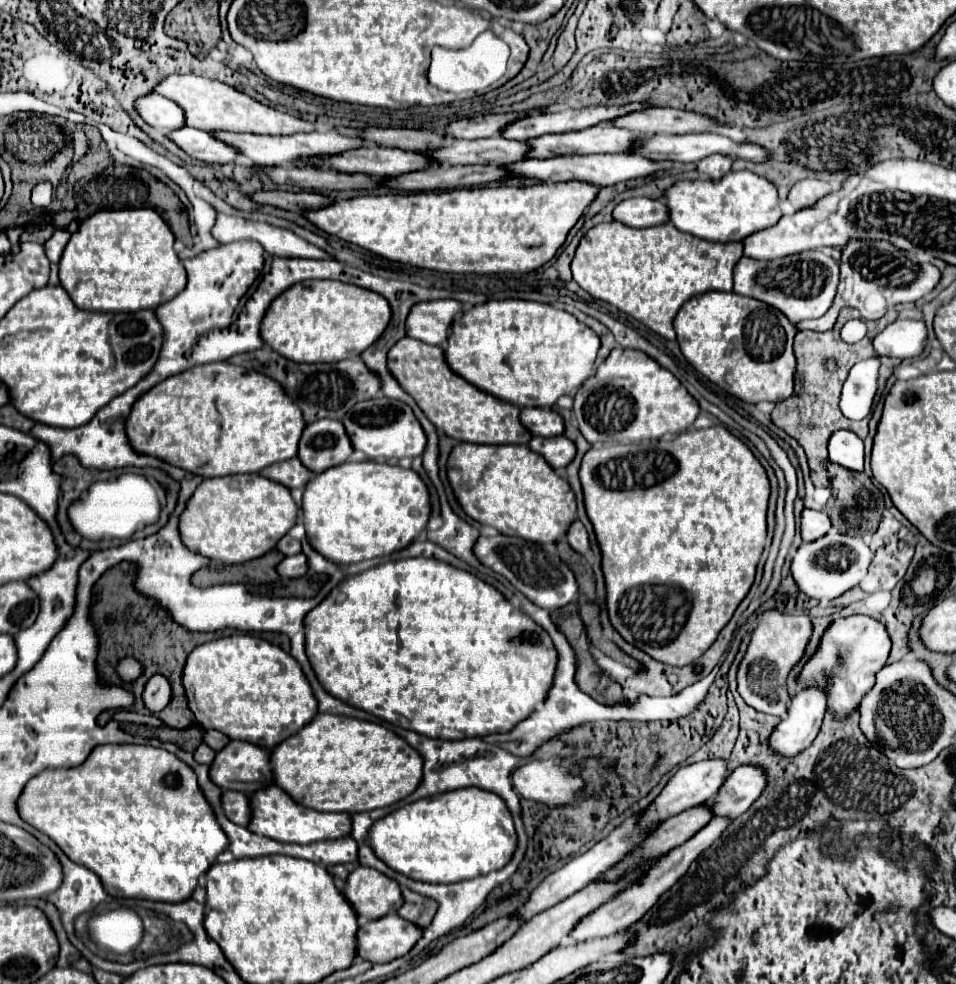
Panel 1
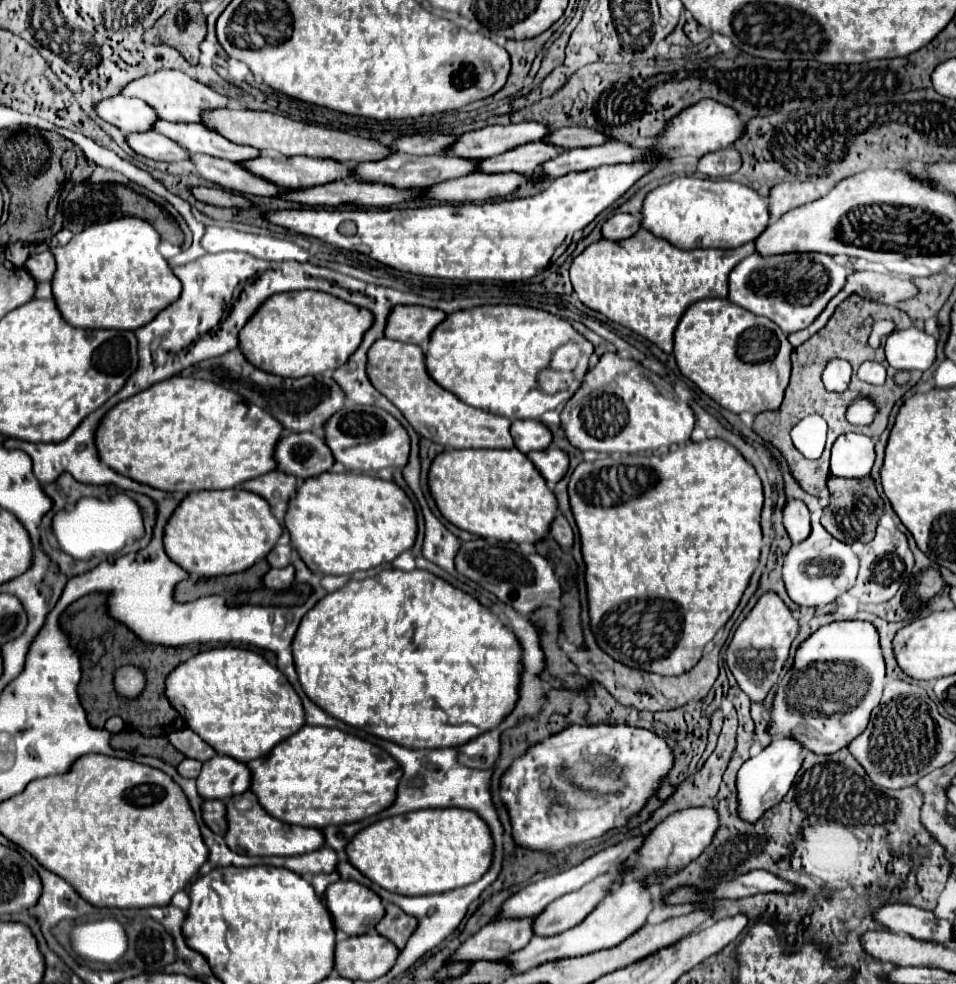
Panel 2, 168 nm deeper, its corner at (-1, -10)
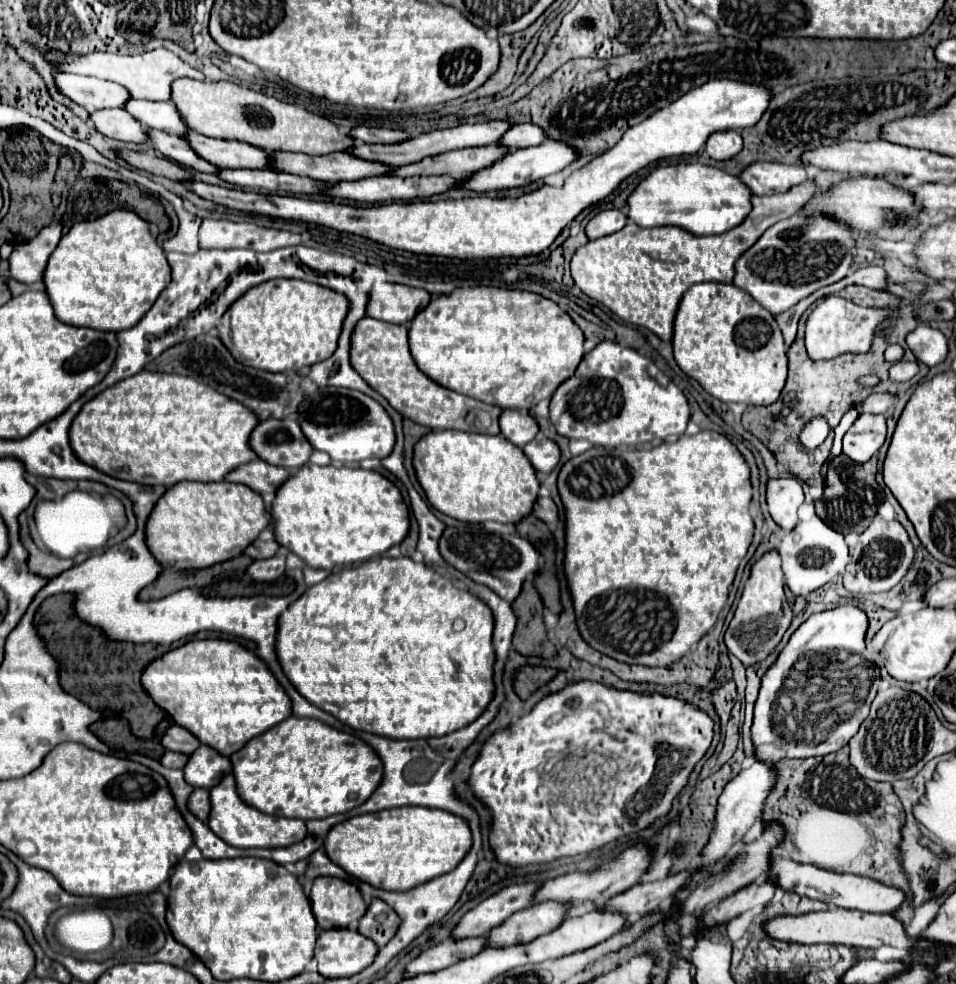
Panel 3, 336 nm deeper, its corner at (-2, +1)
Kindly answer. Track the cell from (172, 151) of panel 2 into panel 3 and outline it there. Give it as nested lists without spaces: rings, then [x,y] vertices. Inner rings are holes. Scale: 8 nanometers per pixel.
[[[108,108],[108,110],[94,110],[90,114],[96,130],[108,138],[122,140],[122,142],[148,142],[144,126],[136,122],[126,110],[122,108]]]

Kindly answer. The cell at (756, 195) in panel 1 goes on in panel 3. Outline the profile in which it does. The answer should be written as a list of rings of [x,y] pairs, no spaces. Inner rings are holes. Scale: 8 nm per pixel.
[[[692,162],[692,164],[670,164],[670,166],[662,166],[656,168],[654,172],[650,172],[636,188],[634,192],[628,196],[626,204],[628,204],[628,218],[634,220],[638,226],[642,228],[654,228],[654,226],[680,226],[696,236],[706,236],[706,234],[722,234],[734,226],[738,226],[748,212],[752,210],[750,204],[750,190],[748,186],[744,186],[736,176],[726,174],[720,168],[712,168],[712,166],[704,166],[700,162]]]

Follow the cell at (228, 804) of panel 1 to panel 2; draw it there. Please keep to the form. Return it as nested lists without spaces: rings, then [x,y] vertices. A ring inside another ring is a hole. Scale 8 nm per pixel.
[[[203,801],[203,821],[215,833],[227,831],[227,807],[225,801]]]

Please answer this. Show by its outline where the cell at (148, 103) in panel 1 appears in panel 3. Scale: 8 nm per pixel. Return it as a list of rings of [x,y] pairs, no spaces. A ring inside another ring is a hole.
[[[56,72],[54,84],[62,96],[84,106],[88,112],[94,112],[100,108],[118,108],[130,98],[124,86],[108,80],[92,78],[92,76]]]

